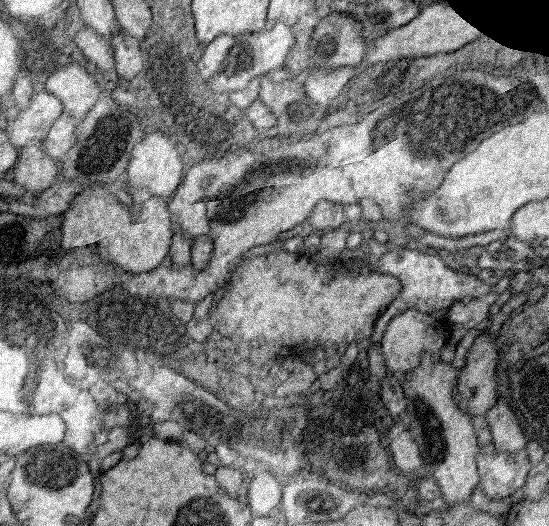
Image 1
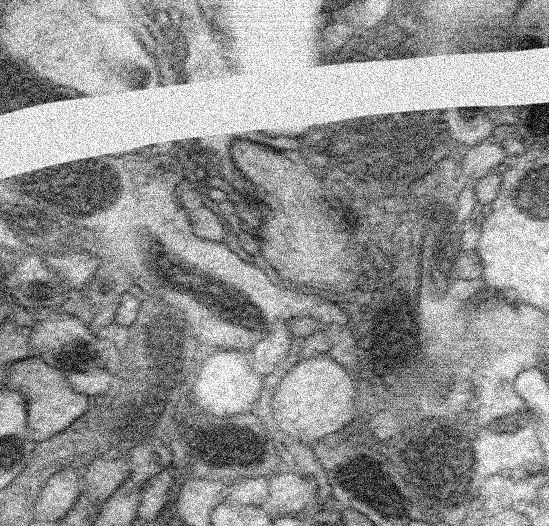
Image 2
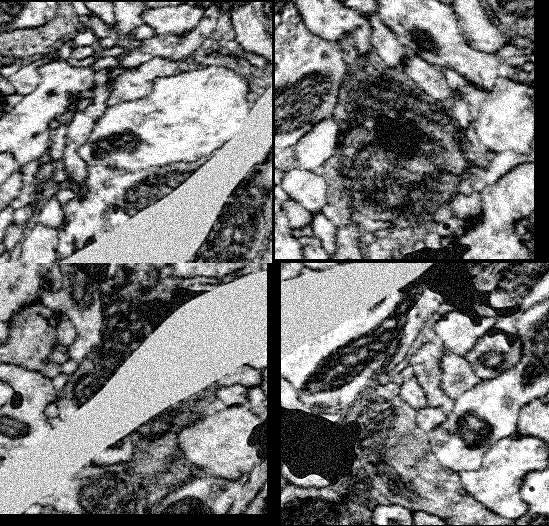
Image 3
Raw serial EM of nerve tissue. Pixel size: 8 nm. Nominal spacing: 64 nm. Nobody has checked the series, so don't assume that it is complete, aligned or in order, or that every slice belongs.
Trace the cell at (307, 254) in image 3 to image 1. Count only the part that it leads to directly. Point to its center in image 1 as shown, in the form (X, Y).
(190, 441)

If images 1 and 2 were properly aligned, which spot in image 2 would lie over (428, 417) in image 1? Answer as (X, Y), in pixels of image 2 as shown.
(329, 8)

